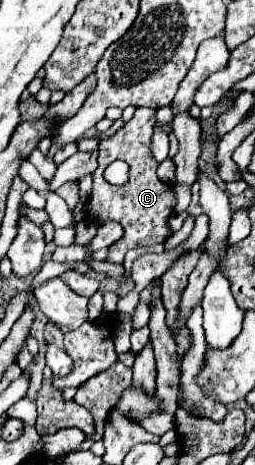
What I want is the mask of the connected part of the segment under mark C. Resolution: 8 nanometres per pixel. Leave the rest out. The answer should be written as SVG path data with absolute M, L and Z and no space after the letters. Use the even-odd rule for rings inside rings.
M138 107L129 123L125 123L117 133L103 137L99 143L99 167L93 173L93 193L91 193L91 211L89 219L97 225L105 221L119 221L125 229L125 235L111 245L109 259L111 263L123 263L123 257L127 249L135 247L147 247L165 243L165 239L171 235L167 227L167 219L175 209L175 197L171 185L163 183L157 176L159 162L151 153L151 137L153 137L155 111L151 108ZM115 159L123 159L129 165L129 181L123 187L109 185L103 179L103 169L113 163Z

